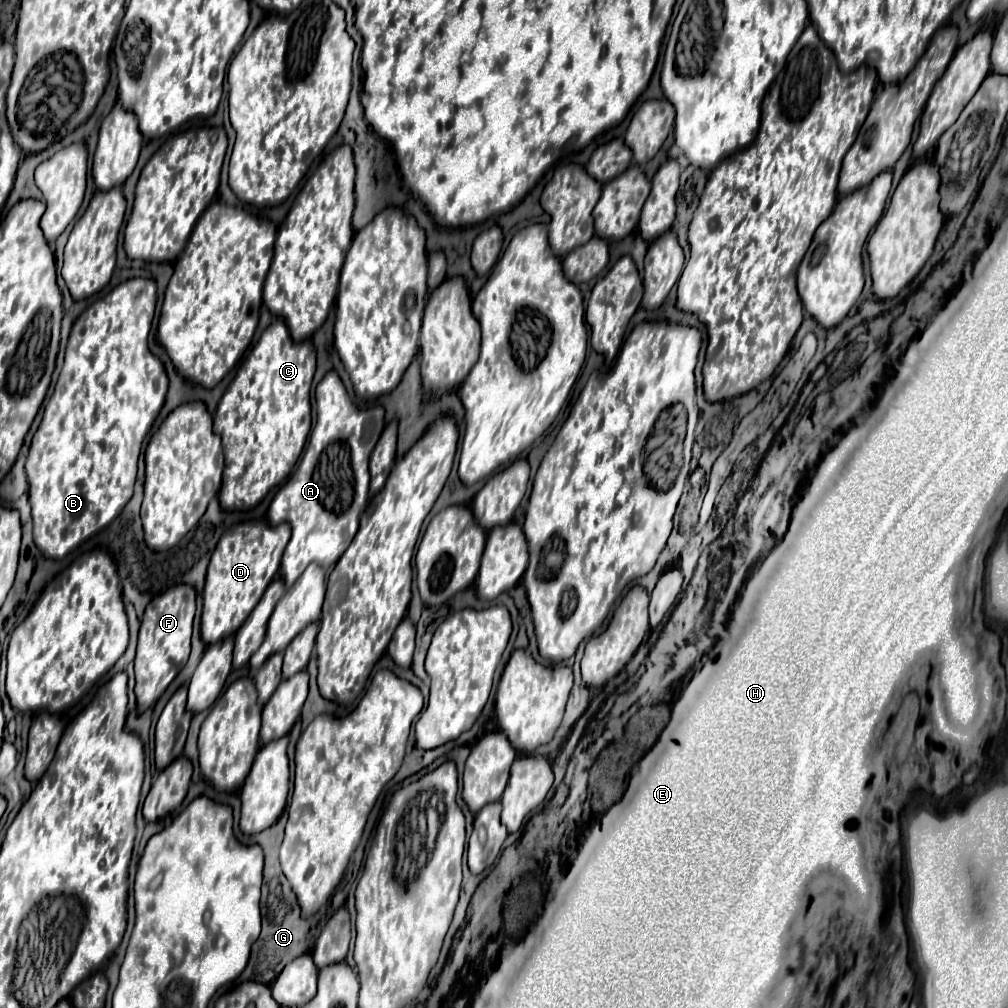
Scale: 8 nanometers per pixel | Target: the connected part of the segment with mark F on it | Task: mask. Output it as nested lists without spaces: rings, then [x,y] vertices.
[[[188,584],[174,586],[172,590],[164,592],[160,598],[154,598],[142,618],[140,624],[140,638],[138,638],[138,652],[136,652],[136,702],[138,714],[148,710],[156,704],[162,692],[170,686],[174,676],[184,668],[190,656],[190,636],[192,636],[192,622],[196,612],[196,592]]]

